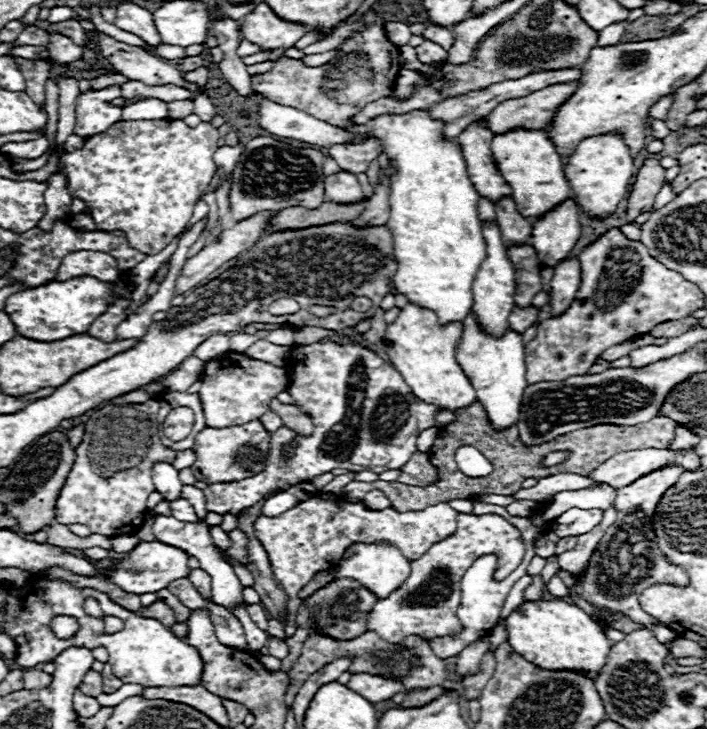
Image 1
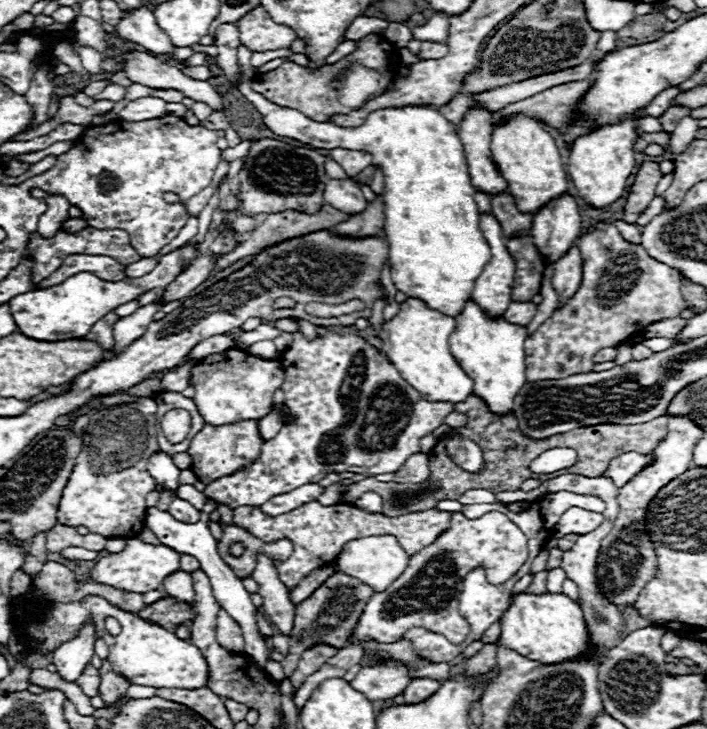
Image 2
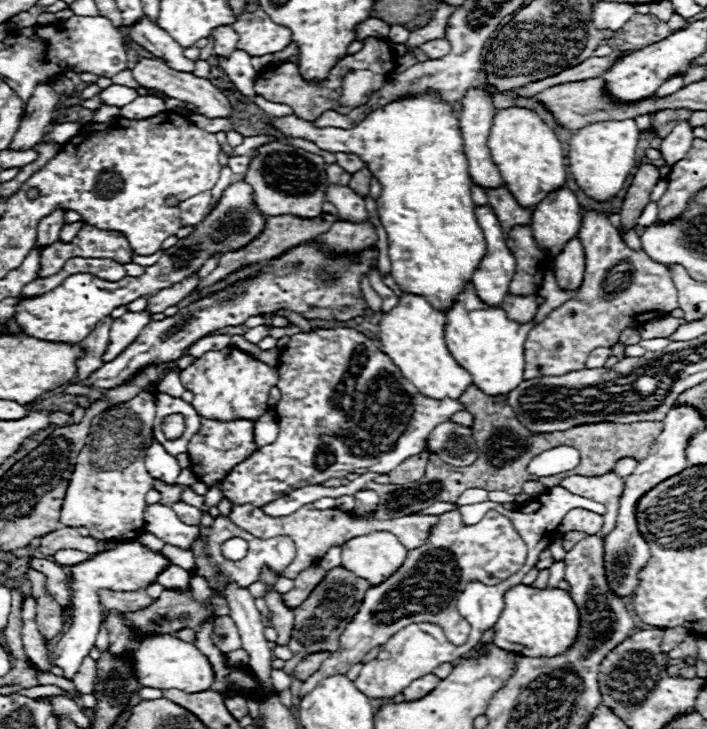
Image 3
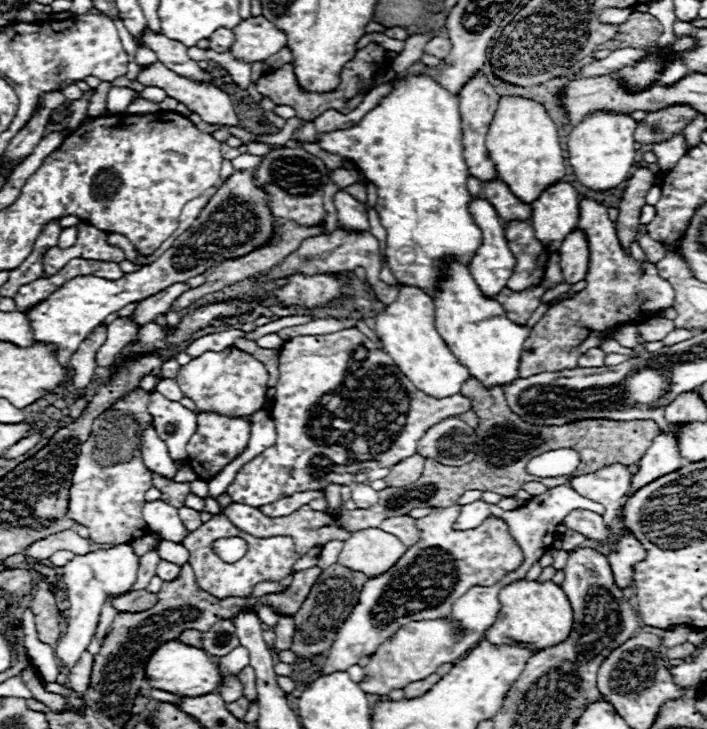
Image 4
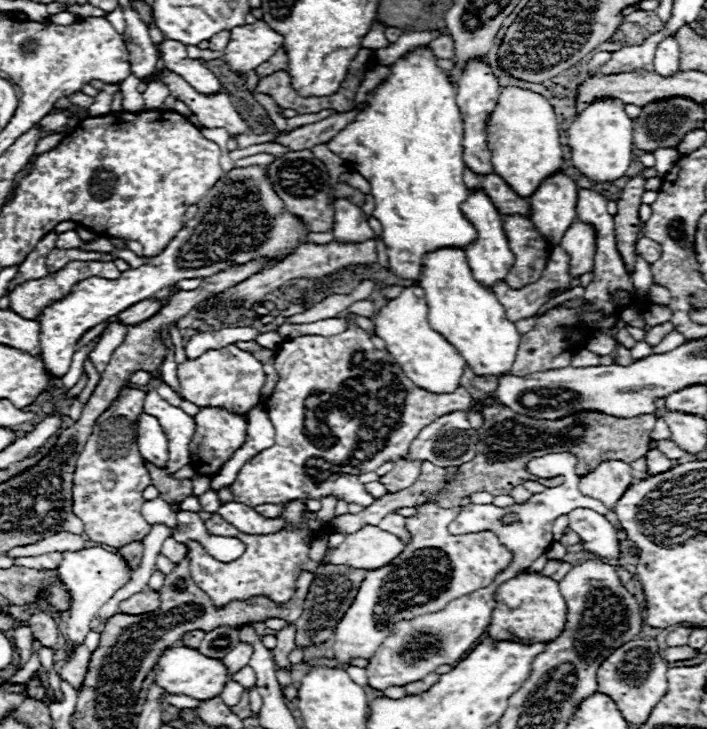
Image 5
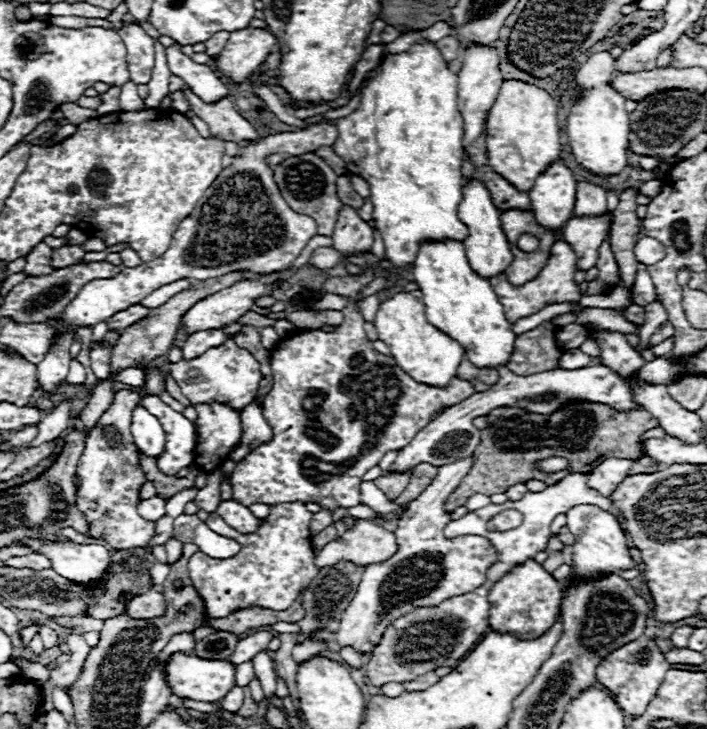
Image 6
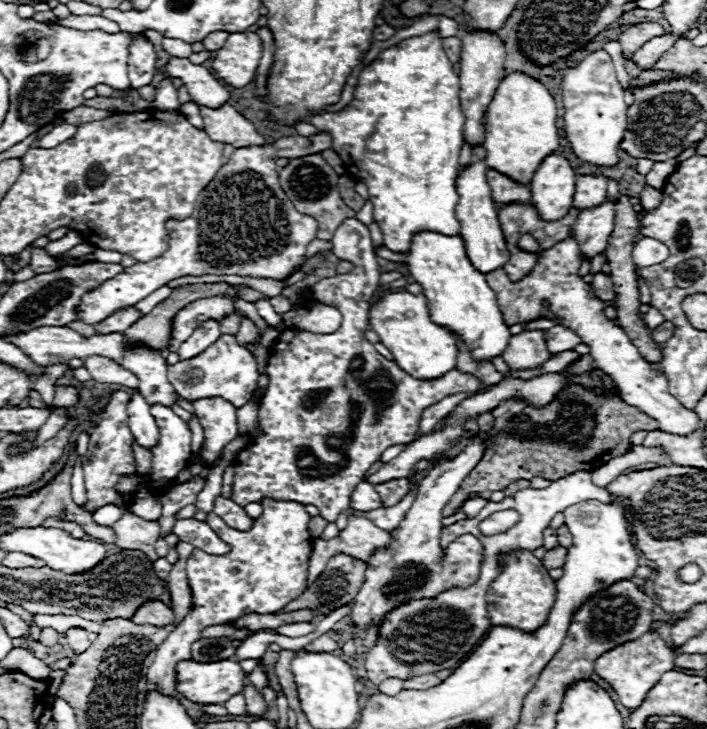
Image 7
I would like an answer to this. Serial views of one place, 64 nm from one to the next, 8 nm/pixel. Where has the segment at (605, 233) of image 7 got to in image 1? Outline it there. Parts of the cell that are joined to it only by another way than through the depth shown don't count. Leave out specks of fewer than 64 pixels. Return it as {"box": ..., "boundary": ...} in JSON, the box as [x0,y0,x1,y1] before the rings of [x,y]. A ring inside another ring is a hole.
{"box":[550,260,580,316],"boundary":[[[578,260],[560,262],[554,268],[554,278],[550,282],[550,290],[552,290],[550,316],[562,316],[572,304],[578,288],[580,288],[580,262]]]}

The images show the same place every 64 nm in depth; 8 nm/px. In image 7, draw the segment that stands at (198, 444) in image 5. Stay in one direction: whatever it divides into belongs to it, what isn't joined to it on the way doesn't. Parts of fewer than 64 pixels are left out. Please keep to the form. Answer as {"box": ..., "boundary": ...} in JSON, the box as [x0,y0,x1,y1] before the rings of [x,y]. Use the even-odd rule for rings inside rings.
{"box":[192,398,240,466],"boundary":[[[204,398],[192,404],[194,414],[198,416],[200,426],[204,428],[204,444],[198,456],[204,466],[212,466],[222,454],[224,446],[240,434],[236,408],[222,398]]]}

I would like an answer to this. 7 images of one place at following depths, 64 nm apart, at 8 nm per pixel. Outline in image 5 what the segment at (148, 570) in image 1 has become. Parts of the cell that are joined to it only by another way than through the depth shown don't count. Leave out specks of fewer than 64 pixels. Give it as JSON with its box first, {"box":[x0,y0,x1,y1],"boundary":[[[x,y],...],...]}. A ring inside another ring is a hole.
{"box":[58,546,130,658],"boundary":[[[94,546],[94,548],[84,548],[78,552],[64,552],[64,560],[58,566],[58,576],[66,584],[70,596],[72,596],[70,618],[68,618],[68,634],[66,634],[68,642],[64,646],[66,656],[72,658],[74,648],[78,644],[84,644],[86,634],[92,630],[90,622],[96,618],[100,606],[108,598],[112,598],[114,592],[120,590],[130,580],[130,566],[118,552],[110,552],[102,546]]]}

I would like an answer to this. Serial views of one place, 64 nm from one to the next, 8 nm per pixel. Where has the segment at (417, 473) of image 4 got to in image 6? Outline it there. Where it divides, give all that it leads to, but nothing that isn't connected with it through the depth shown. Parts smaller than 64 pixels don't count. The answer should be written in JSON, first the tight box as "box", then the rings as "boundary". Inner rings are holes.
{"box":[374,470,412,498],"boundary":[[[408,470],[408,472],[388,472],[388,474],[382,474],[380,478],[376,478],[374,482],[388,498],[396,498],[410,484],[410,478],[412,478],[412,470]]]}

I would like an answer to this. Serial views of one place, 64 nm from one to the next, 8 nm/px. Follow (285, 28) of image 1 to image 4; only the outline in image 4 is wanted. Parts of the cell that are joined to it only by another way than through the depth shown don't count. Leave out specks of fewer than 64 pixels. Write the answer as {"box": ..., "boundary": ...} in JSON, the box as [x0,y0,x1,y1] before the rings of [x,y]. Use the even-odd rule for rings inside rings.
{"box":[230,16,286,62],"boundary":[[[250,16],[232,28],[236,42],[230,52],[246,62],[266,60],[286,46],[286,34],[264,16]]]}

